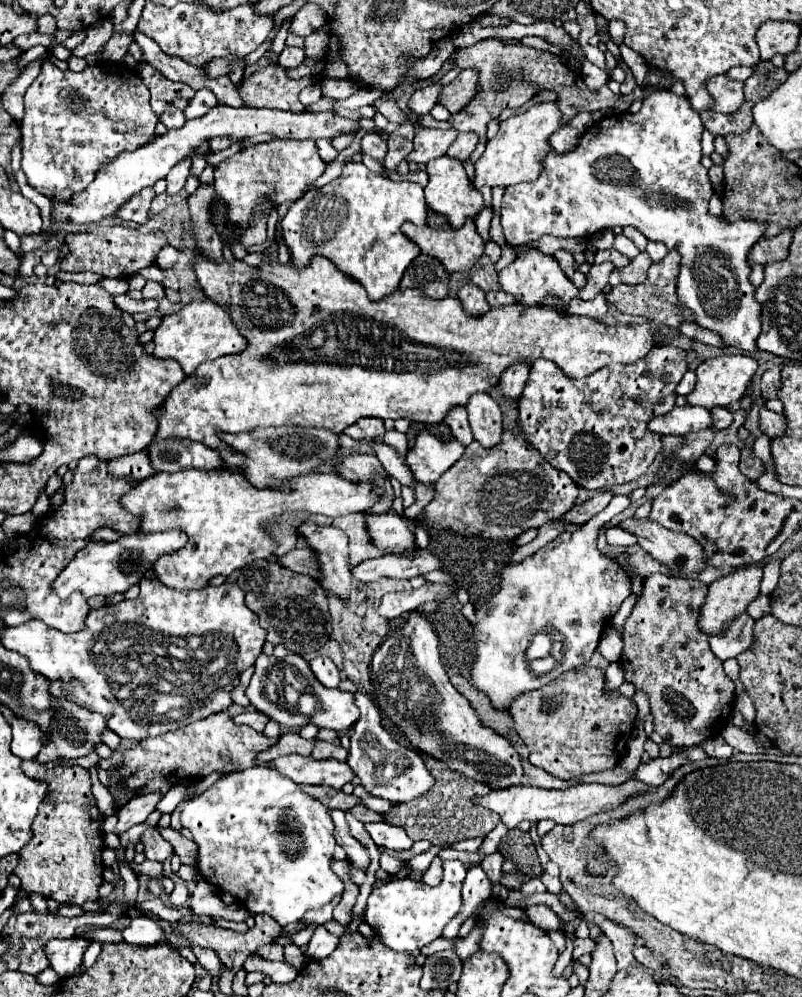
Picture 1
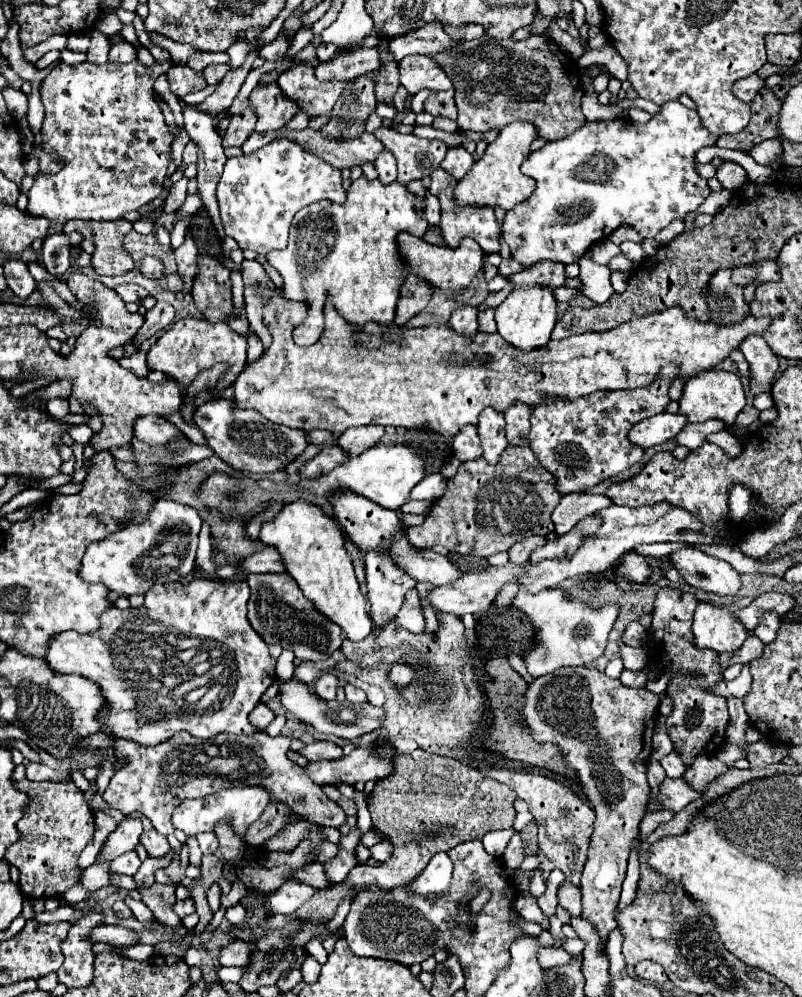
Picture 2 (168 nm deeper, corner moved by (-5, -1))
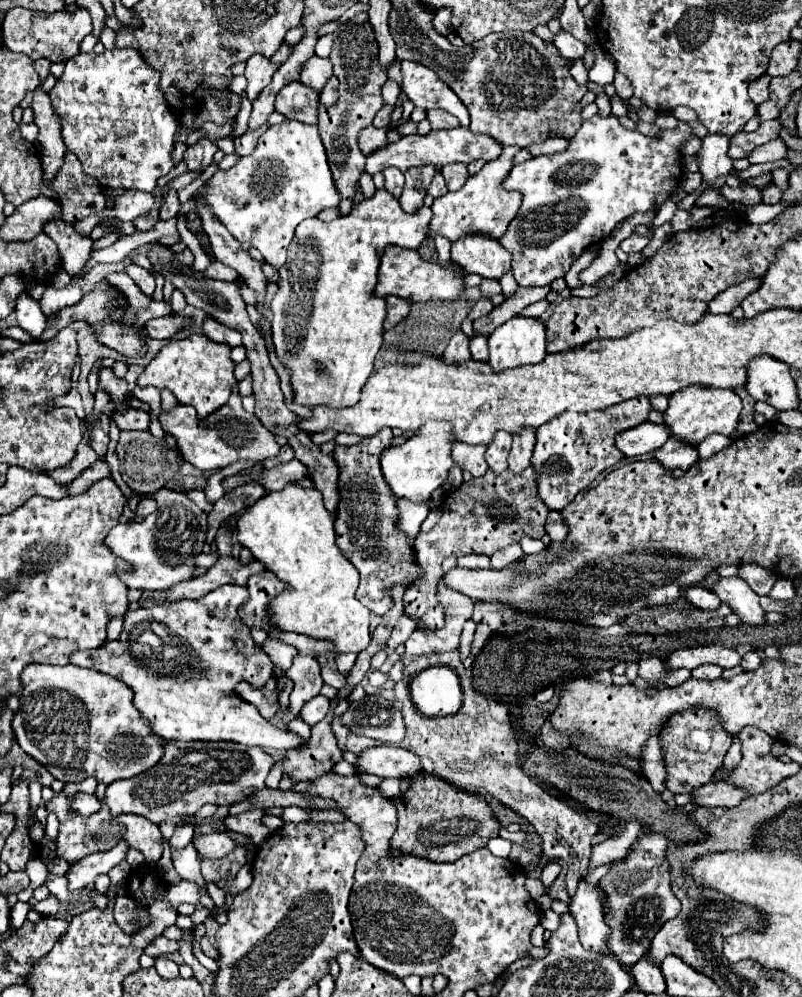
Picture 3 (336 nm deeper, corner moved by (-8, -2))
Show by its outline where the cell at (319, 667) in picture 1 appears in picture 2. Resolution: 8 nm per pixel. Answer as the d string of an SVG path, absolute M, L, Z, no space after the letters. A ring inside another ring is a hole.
M323 674L315 686L317 696L325 702L335 700L335 690L337 690L337 678L333 674Z

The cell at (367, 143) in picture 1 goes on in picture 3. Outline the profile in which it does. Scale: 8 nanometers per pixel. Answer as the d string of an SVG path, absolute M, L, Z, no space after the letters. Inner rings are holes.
M386 167L384 173L384 179L386 179L386 191L392 193L394 197L400 197L402 193L402 185L404 185L404 175L402 171L398 171L396 167Z

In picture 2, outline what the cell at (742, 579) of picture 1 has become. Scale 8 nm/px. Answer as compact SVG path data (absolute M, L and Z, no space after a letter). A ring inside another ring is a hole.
M707 602L697 604L693 618L693 646L715 650L717 654L735 652L747 638L747 628L731 610Z

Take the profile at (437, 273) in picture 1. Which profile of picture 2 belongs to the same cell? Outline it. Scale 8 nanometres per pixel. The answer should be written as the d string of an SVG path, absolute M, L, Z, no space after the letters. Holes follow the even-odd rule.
M413 274L403 278L393 322L403 326L407 320L419 314L427 306L427 300L431 300L431 292L431 286L423 286L423 282L419 282Z

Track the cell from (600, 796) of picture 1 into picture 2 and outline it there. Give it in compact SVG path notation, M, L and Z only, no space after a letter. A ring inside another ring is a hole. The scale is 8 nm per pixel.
M667 778L661 784L661 794L659 794L659 798L661 798L661 810L671 808L673 812L679 812L687 804L691 804L693 800L697 800L699 796L701 796L701 792L693 790L683 778L677 778L677 780Z

